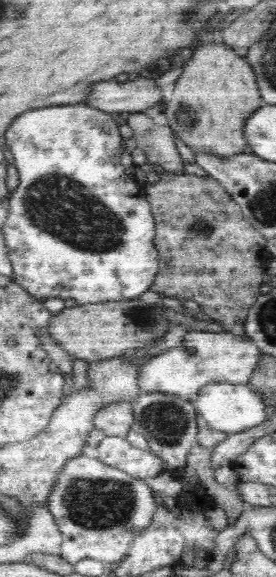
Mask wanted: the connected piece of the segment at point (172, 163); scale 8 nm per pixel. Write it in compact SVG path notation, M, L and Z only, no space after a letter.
M145 112L131 113L126 120L133 129L132 138L139 150L145 152L147 164L159 165L167 172L185 173L184 162L175 145L175 137L169 126L158 126Z

